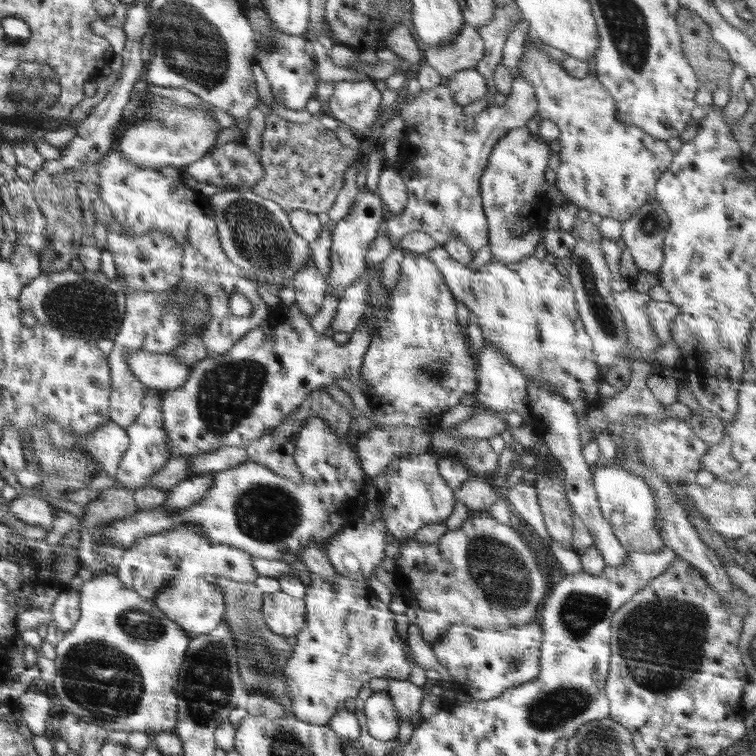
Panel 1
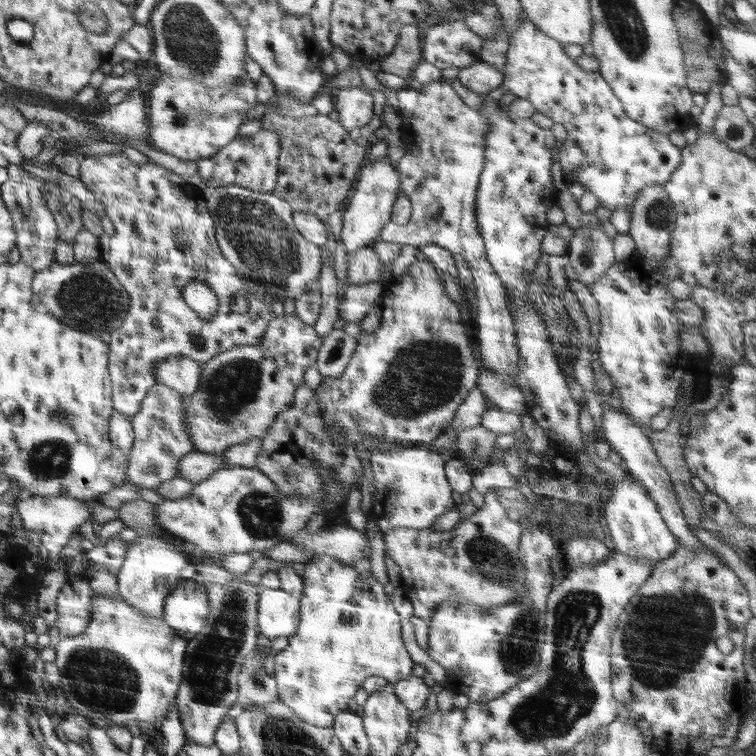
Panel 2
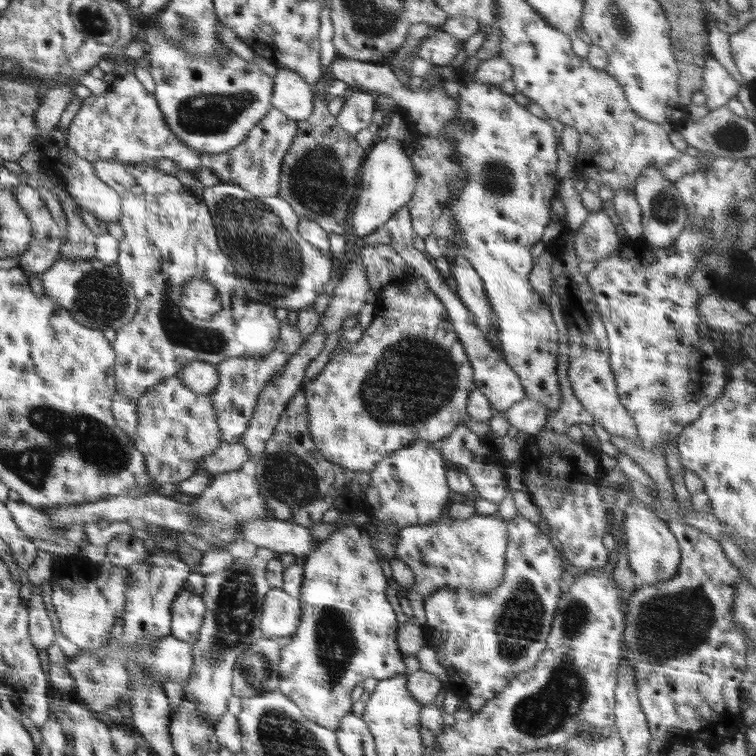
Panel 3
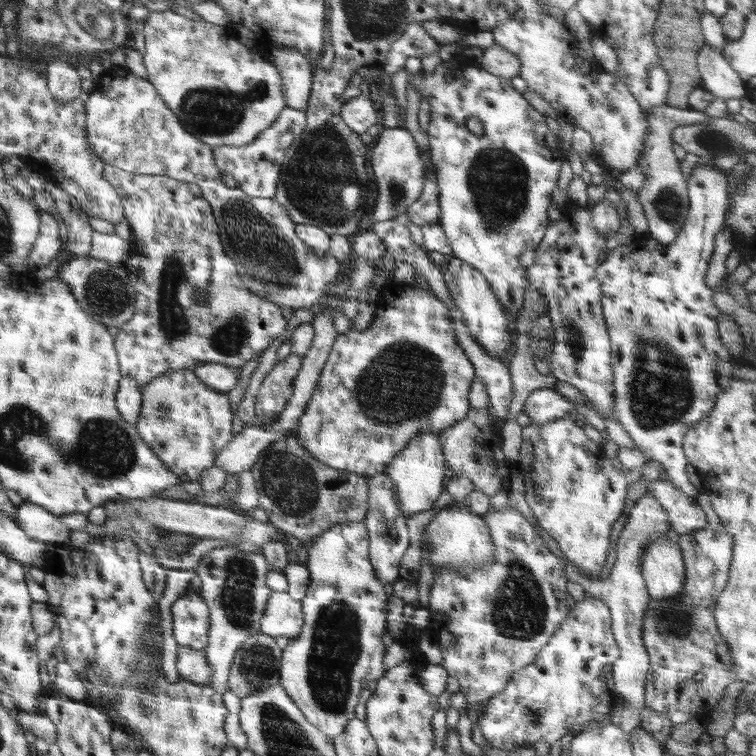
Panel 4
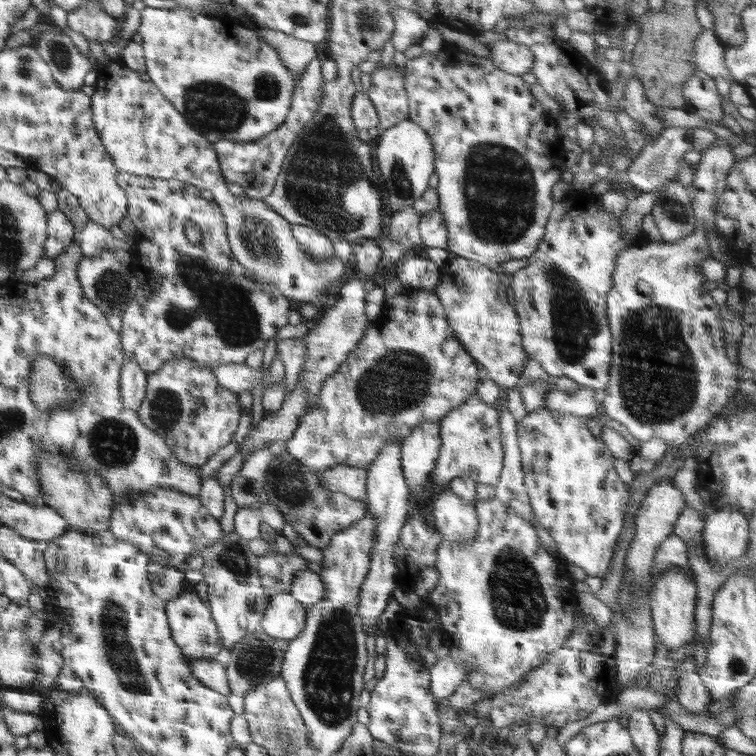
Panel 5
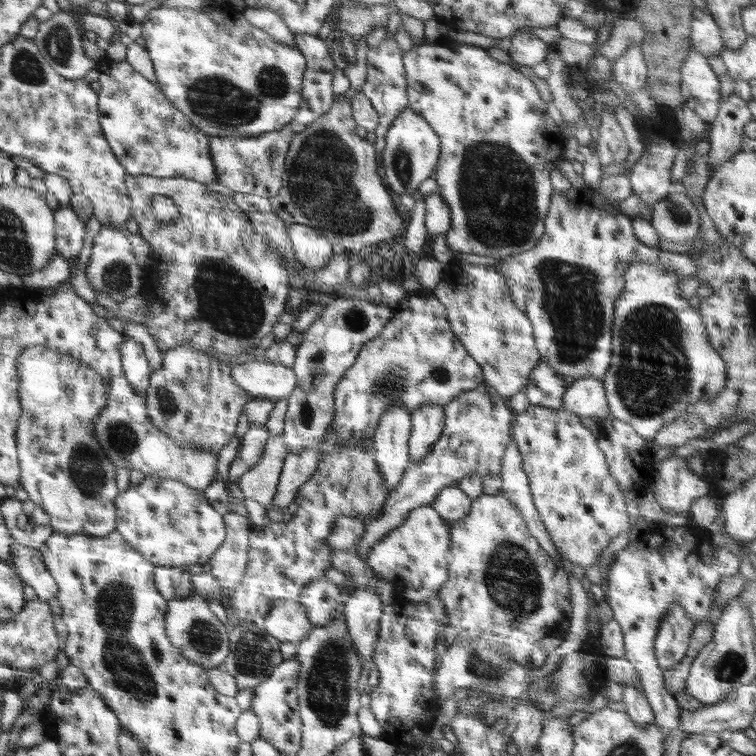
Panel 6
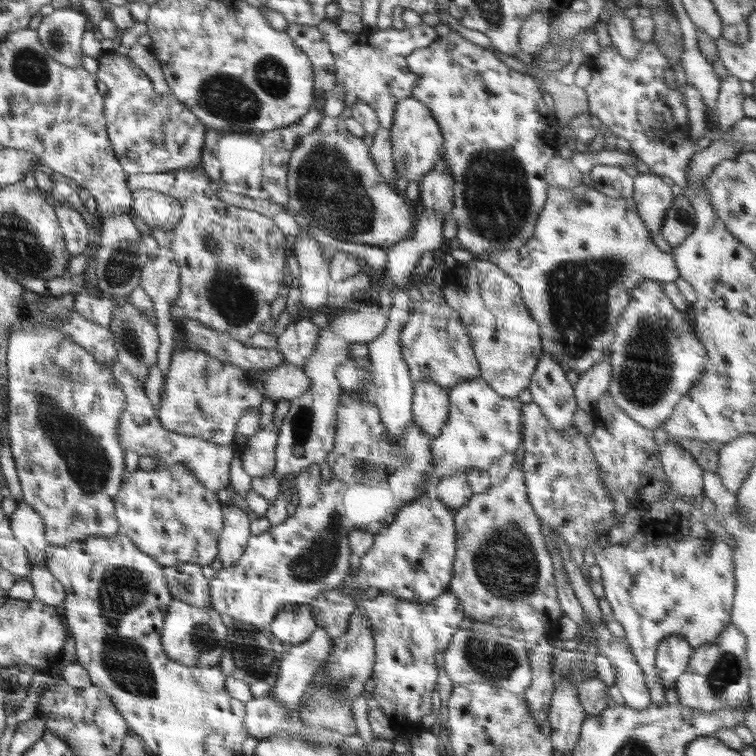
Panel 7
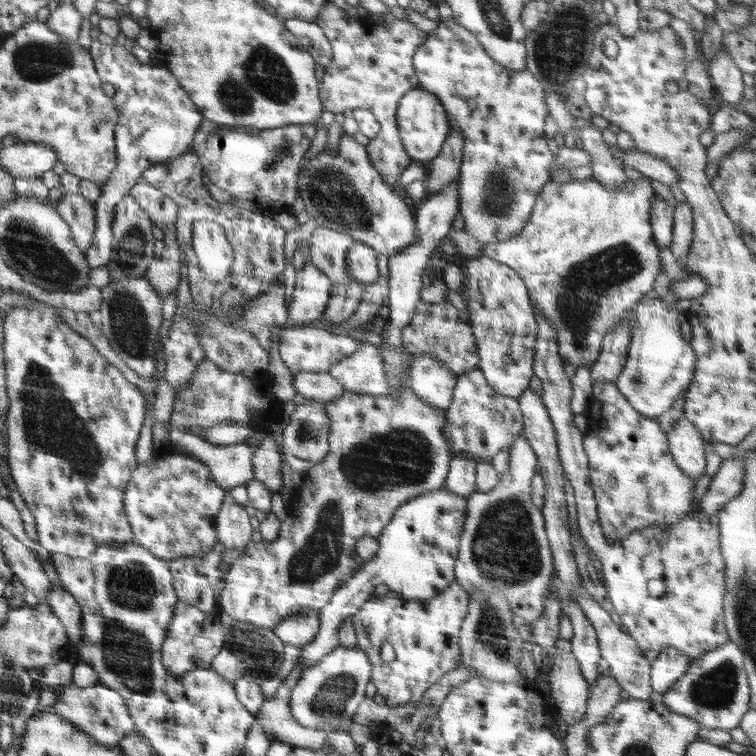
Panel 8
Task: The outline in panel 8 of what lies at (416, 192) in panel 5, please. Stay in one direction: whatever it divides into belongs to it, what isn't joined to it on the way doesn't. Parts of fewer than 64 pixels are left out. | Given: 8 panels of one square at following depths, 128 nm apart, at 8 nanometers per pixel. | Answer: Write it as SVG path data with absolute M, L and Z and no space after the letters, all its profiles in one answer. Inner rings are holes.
M421 87L406 93L400 100L396 121L400 129L400 141L402 141L402 147L408 153L408 157L413 162L421 162L422 164L429 163L438 157L451 130L444 105L436 99L436 96L424 91Z

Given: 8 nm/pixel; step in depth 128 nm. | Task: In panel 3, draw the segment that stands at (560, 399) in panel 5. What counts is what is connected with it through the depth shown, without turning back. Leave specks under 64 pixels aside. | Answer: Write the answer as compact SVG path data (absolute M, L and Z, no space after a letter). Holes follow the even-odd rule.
M523 398L514 406L496 413L503 414L512 428L530 434L537 434L546 425L550 416L550 414L547 414L543 404L529 398Z

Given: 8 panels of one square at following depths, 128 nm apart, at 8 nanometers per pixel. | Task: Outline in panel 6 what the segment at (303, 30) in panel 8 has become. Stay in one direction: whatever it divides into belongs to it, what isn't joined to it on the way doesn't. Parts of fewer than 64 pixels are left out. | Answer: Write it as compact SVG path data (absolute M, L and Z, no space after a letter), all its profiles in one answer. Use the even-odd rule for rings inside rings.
M296 32L294 36L295 44L306 61L306 72L304 72L304 82L302 82L304 104L300 104L294 120L281 129L264 133L258 137L209 138L210 158L215 164L217 182L232 191L257 194L260 198L274 196L281 189L285 159L294 136L303 132L308 125L327 114L328 110L332 108L332 76L334 76L335 64L330 54L329 41L322 41L318 35L312 36L304 32Z

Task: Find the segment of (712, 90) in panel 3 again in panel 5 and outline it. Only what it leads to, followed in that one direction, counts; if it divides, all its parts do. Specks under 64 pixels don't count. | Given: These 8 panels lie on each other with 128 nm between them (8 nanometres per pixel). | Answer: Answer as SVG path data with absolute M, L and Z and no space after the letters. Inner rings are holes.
M712 28L703 29L695 40L694 56L696 68L712 79L731 79L725 63L726 45L716 36Z

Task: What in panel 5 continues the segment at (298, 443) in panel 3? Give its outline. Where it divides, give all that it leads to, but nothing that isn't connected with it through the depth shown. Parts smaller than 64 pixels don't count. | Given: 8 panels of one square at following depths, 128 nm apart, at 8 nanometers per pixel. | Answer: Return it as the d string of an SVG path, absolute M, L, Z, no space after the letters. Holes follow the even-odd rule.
M287 450L269 466L267 472L268 503L274 504L282 512L285 524L290 524L302 541L318 549L325 548L334 533L344 530L368 514L362 501L321 487L320 479L321 471L309 471Z

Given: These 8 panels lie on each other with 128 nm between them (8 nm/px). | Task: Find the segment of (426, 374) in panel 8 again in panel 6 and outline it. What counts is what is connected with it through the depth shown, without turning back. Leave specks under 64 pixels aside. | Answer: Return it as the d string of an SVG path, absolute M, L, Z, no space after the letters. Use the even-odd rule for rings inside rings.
M425 402L423 406L411 412L411 425L409 466L416 466L432 450L433 444L444 430L443 405Z

